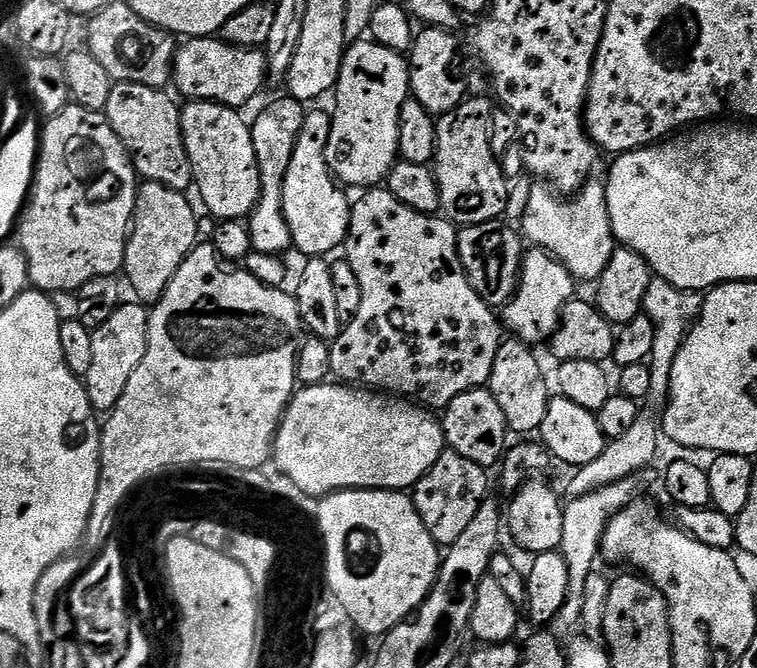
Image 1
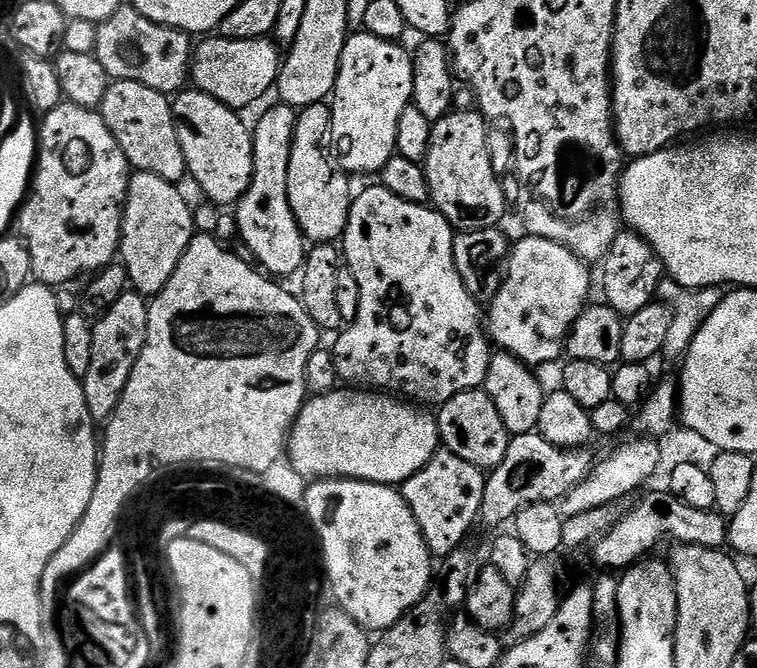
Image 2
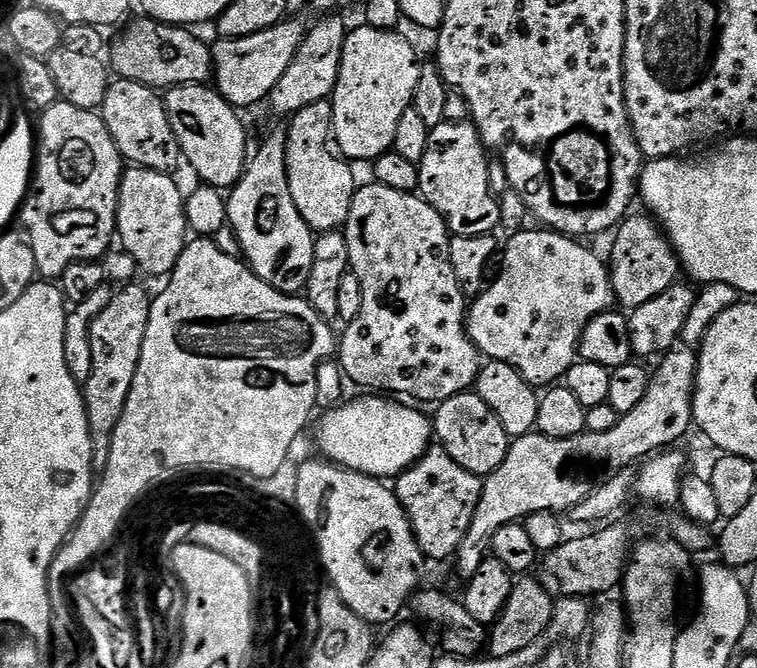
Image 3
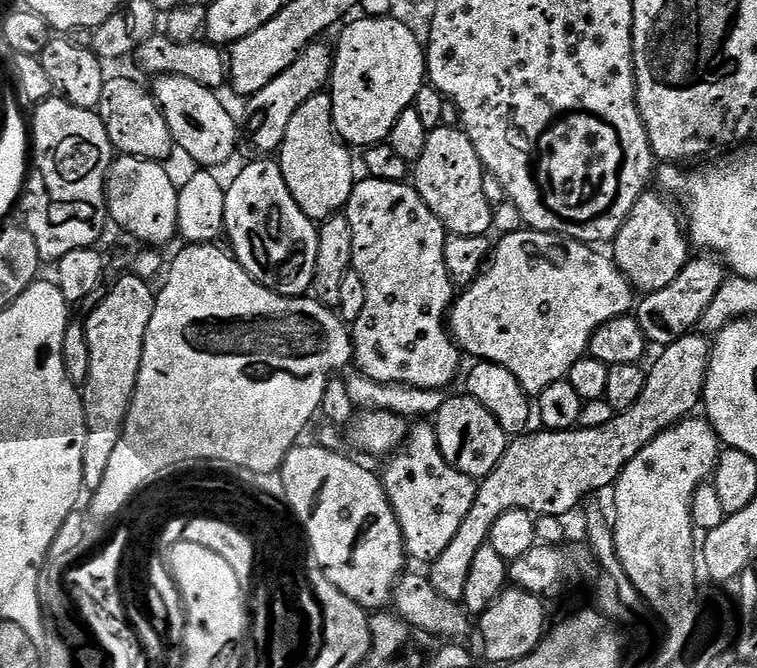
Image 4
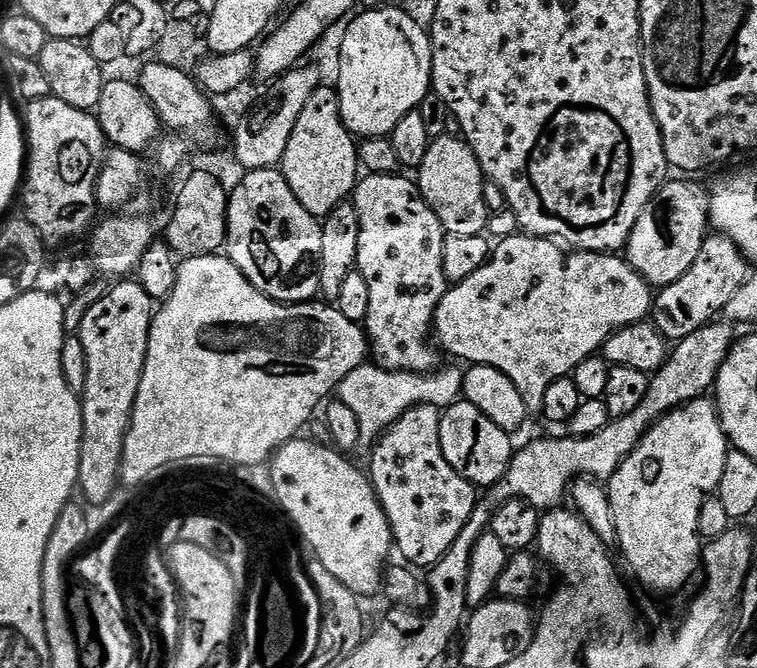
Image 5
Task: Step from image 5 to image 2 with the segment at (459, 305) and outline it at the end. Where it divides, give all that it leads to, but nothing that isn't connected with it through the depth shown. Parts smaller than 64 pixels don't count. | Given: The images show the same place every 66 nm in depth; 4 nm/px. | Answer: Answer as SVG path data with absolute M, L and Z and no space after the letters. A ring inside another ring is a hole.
M525 235L523 239L511 245L504 281L486 308L486 331L497 349L511 352L523 364L552 364L565 355L568 334L590 303L592 276L588 273L589 265L566 246L541 236Z

